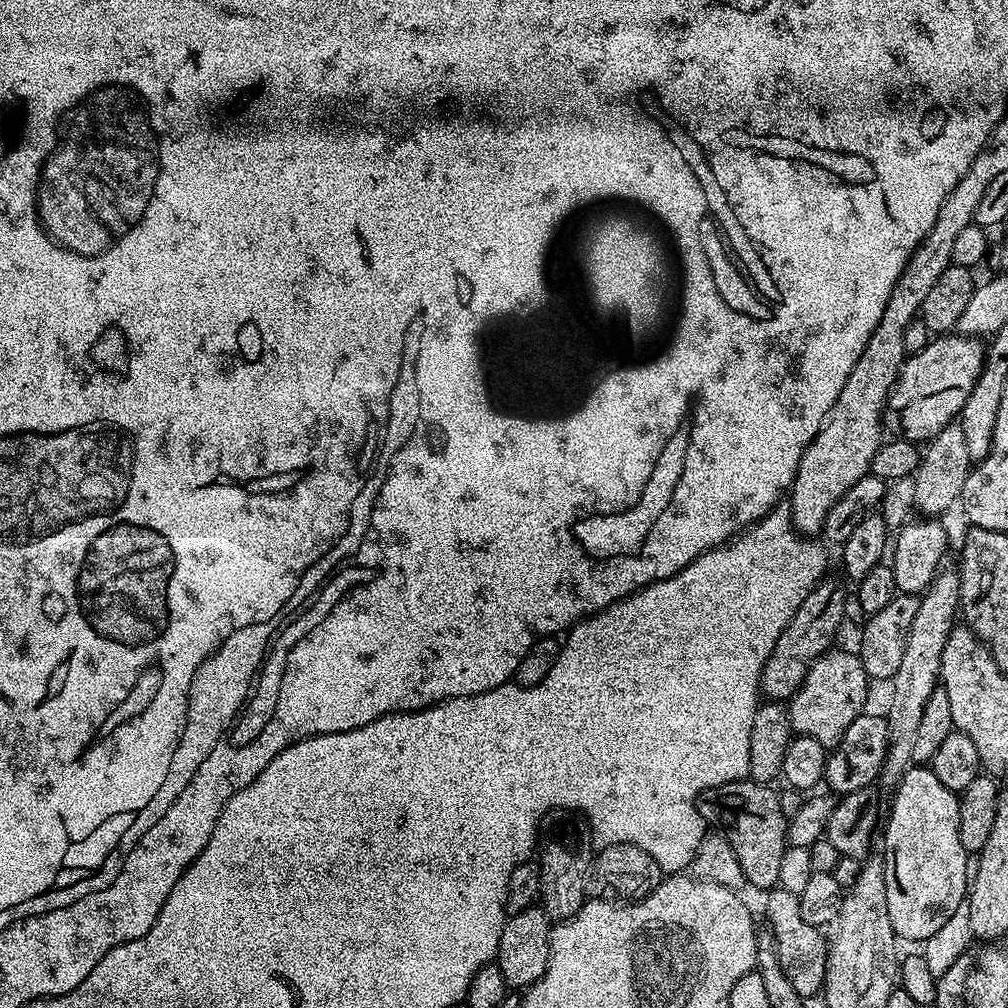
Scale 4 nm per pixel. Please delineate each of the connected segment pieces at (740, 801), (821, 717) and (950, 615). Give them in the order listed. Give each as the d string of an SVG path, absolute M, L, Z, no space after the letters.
M751 778L735 780L717 788L707 788L696 800L698 814L709 825L721 824L734 854L738 854L738 863L749 885L771 890L779 885L778 874L782 867L782 854L788 843L787 816L779 809L779 798L767 784L758 784Z
M823 652L817 660L808 665L808 673L802 686L787 701L788 717L796 736L814 738L825 750L835 748L836 743L846 734L846 726L854 718L865 715L864 703L868 700L870 677L862 666L859 655L852 652Z
M955 567L947 568L936 573L932 585L919 597L918 614L914 614L914 622L906 638L906 651L902 654L898 674L894 674L890 681L892 697L888 700L888 712L886 711L888 753L878 777L881 785L899 784L905 772L913 767L914 737L926 702L940 684L942 650L946 646L946 638L950 638L960 612L960 574Z

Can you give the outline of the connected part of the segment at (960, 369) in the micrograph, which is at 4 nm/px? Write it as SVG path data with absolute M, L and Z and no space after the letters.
M940 334L935 338L930 339L928 341L928 345L921 350L920 352L916 352L912 355L909 355L907 359L904 361L904 365L900 368L900 376L896 379L896 386L894 389L894 394L889 396L888 398L888 408L894 410L897 408L900 411L900 428L902 431L903 439L910 440L913 442L928 442L932 440L934 436L939 434L939 432L947 426L947 424L953 423L959 417L960 411L962 410L962 406L966 402L966 398L970 398L970 390L974 390L974 382L978 382L978 374L982 374L982 370L984 369L984 354L986 348L983 343L975 336L962 336L959 334Z

